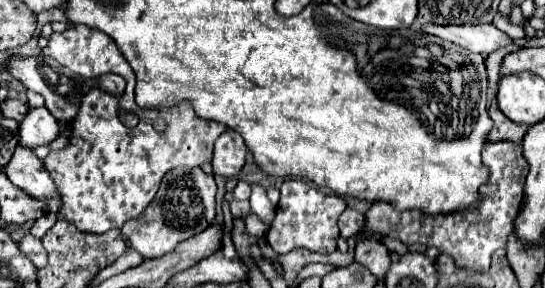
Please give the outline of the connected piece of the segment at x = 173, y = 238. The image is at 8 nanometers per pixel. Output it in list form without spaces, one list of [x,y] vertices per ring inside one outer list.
[[[200,167],[188,169],[172,169],[164,175],[160,189],[154,197],[154,201],[146,207],[146,211],[136,217],[126,221],[120,227],[120,233],[130,239],[130,245],[144,255],[146,259],[152,257],[162,257],[170,253],[180,241],[204,231],[216,215],[216,181],[214,177],[206,175]]]

